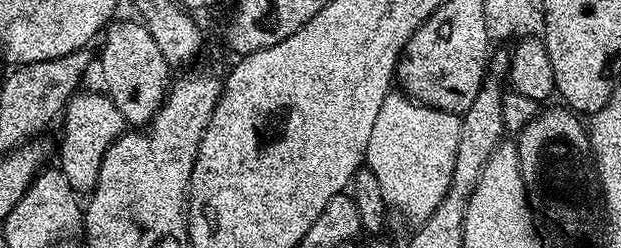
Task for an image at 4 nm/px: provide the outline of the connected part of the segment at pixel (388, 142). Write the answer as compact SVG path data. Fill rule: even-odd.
M390 91L387 98L383 98L383 107L375 118L375 127L371 130L371 138L367 141L365 164L375 174L379 181L379 190L383 190L383 198L390 209L398 208L405 216L410 216L414 222L426 220L439 206L444 197L441 194L441 184L445 180L425 180L425 140L441 140L441 120L449 120L449 112L445 116L437 116L440 110L429 108L425 104L418 104L400 91ZM433 128L433 136L425 136Z

